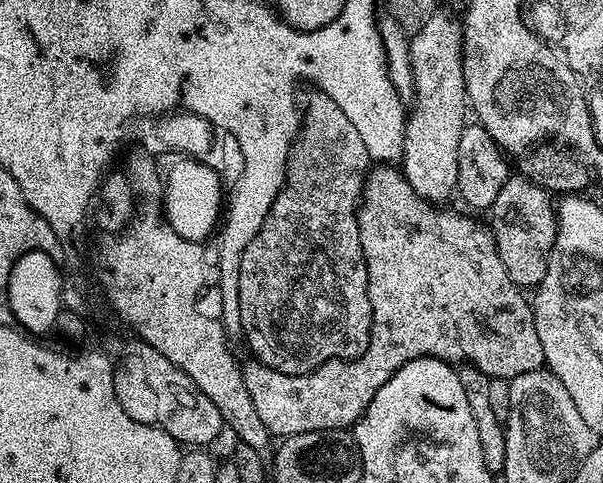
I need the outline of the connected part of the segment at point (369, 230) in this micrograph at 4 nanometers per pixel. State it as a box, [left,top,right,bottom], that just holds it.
[244,163,545,439]

